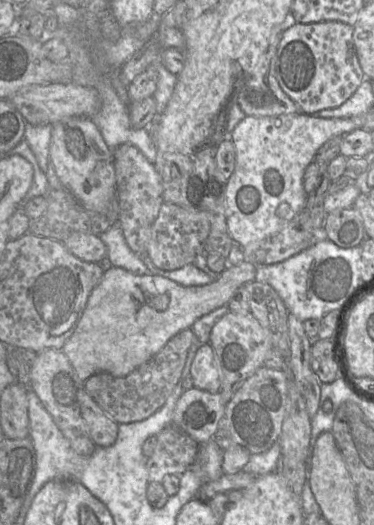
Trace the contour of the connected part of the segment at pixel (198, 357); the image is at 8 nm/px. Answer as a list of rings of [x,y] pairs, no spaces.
[[[209,343],[203,344],[193,359],[190,374],[194,388],[218,393],[221,387],[220,367]]]

